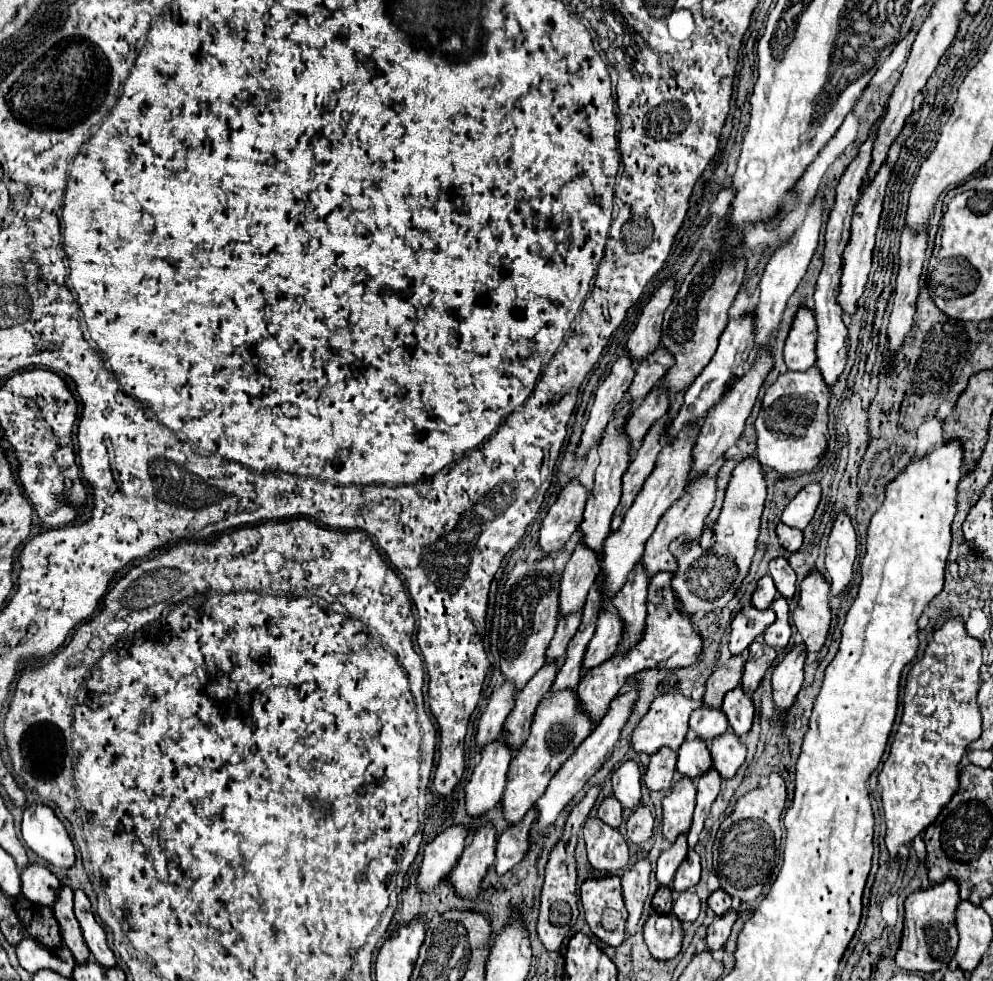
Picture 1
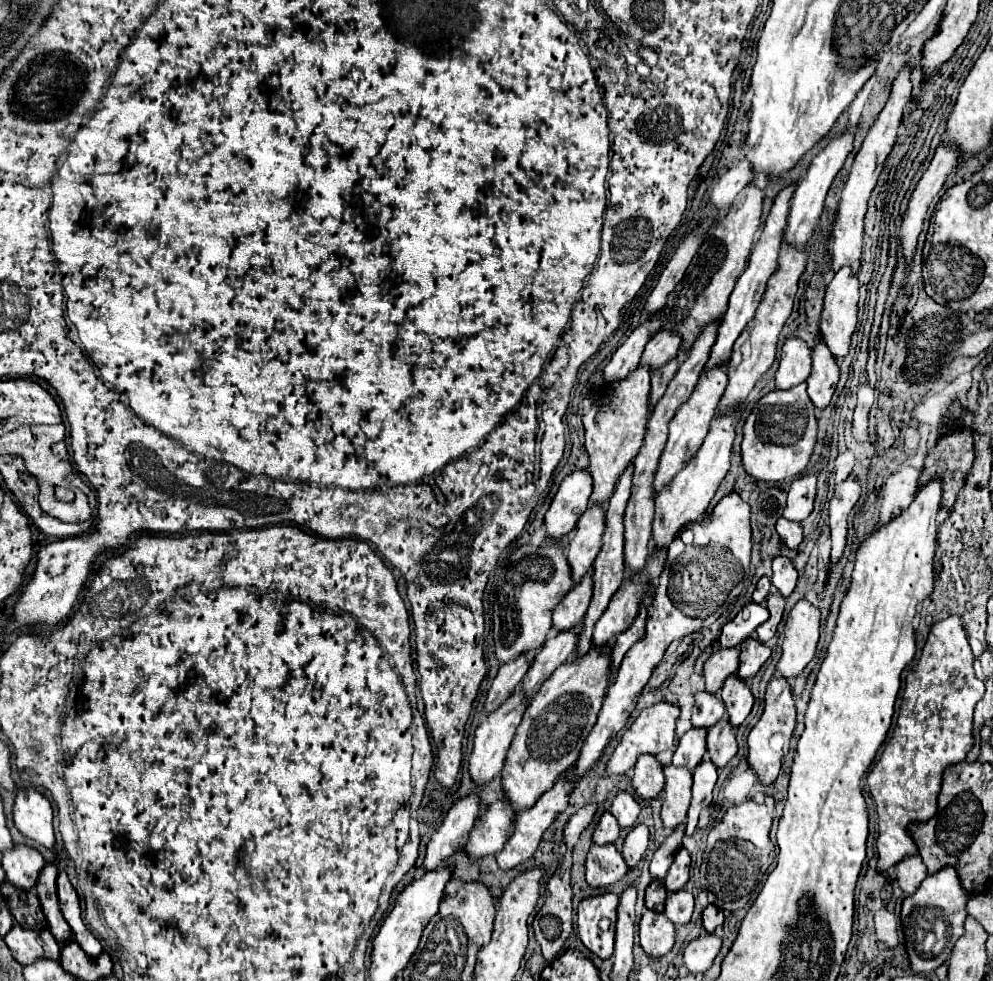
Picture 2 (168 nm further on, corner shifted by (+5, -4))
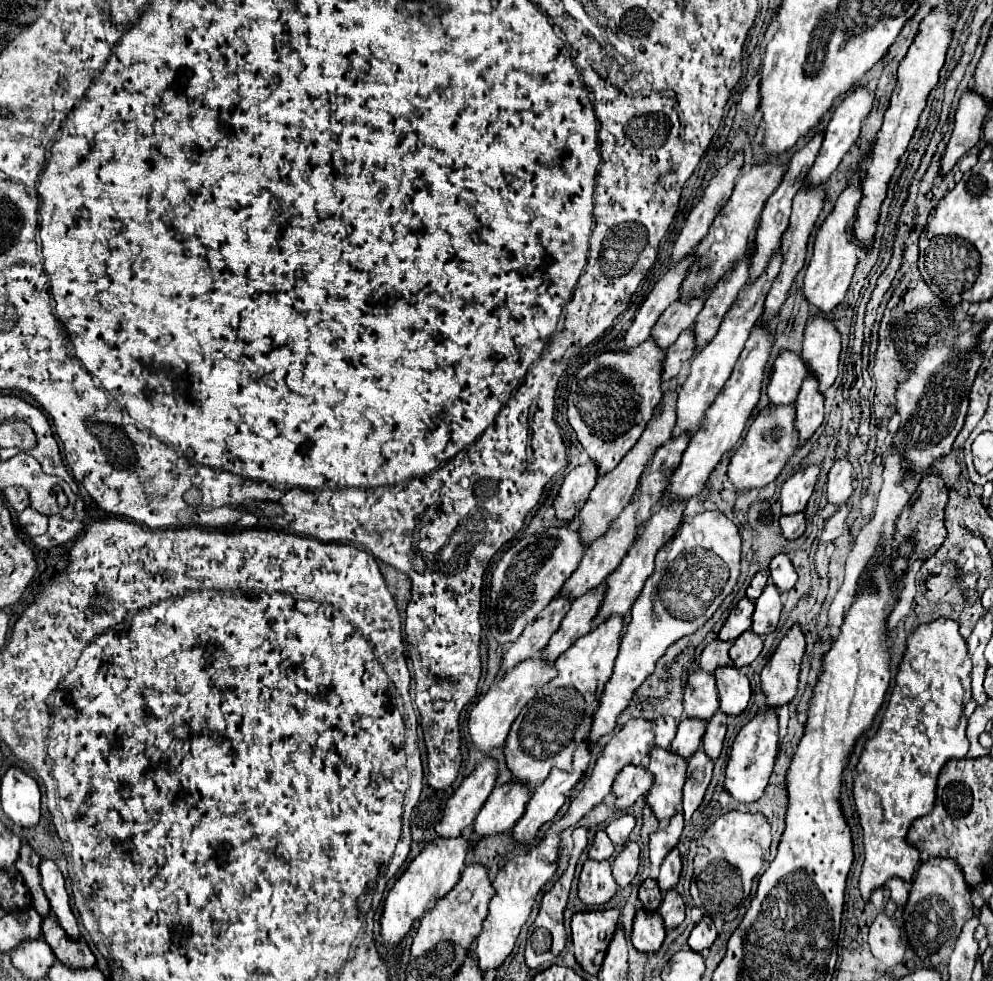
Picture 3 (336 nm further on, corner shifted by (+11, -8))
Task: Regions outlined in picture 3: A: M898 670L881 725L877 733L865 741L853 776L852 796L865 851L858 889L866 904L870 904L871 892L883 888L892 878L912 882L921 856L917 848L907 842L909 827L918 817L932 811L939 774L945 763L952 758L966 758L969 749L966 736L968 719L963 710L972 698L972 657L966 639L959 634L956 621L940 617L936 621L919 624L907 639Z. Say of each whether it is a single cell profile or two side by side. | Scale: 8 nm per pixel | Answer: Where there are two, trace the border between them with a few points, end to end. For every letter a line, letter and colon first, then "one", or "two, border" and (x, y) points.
A: one

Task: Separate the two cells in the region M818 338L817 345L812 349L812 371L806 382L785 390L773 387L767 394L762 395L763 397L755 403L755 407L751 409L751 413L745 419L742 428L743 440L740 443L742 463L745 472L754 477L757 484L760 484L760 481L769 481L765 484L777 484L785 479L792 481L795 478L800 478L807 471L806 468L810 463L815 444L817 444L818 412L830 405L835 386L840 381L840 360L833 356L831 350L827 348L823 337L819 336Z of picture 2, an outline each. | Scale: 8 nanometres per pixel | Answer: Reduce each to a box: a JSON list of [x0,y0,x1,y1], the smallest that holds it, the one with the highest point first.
[[806,337,840,412],[740,382,818,484]]

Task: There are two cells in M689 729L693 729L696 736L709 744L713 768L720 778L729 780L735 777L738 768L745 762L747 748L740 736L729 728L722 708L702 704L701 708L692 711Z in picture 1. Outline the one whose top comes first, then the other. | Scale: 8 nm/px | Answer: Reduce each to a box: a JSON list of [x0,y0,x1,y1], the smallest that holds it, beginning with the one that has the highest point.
[[689,704,729,744],[709,728,746,780]]

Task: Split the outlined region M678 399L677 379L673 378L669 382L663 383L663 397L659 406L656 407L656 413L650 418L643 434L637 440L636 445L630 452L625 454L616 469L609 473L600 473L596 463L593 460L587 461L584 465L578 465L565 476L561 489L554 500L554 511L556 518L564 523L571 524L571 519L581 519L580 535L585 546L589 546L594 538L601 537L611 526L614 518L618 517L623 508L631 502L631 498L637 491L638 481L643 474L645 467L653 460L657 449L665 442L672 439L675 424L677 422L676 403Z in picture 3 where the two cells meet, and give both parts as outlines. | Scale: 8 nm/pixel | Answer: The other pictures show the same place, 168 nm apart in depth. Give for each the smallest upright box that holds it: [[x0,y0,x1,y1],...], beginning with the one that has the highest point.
[[577,378,677,546],[553,460,599,524]]

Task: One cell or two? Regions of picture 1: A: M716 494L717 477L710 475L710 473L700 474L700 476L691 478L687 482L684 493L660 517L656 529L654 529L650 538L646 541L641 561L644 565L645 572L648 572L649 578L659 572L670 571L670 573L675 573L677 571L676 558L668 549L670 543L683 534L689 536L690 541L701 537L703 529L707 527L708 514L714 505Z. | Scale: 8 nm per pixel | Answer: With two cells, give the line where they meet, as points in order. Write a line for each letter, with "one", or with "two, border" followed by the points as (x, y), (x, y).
A: one

